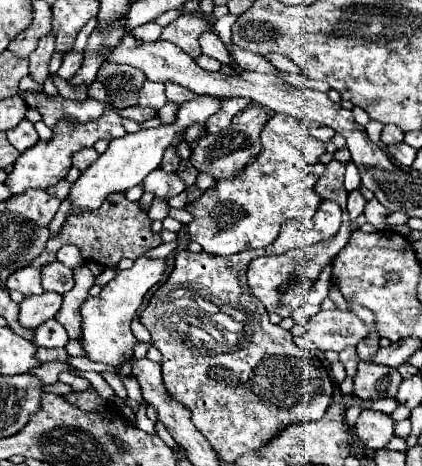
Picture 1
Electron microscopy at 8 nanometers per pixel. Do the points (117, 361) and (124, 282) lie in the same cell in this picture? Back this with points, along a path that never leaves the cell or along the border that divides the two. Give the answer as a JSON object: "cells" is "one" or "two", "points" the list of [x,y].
{"cells":"one","points":[[107,344]]}

